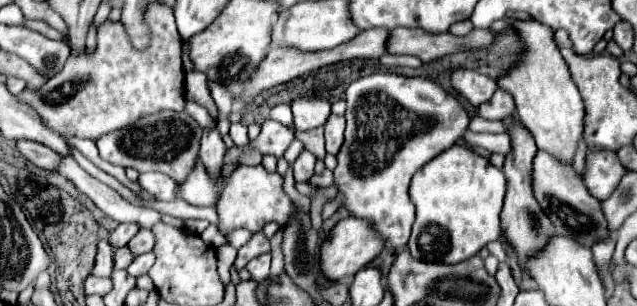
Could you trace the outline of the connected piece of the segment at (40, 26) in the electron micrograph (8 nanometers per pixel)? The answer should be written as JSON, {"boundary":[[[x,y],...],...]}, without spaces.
{"boundary":[[[26,21],[26,26],[36,32],[39,32],[43,34],[46,37],[49,37],[50,39],[59,40],[62,41],[63,35],[55,30],[54,28],[50,27],[46,22],[44,21]]]}

